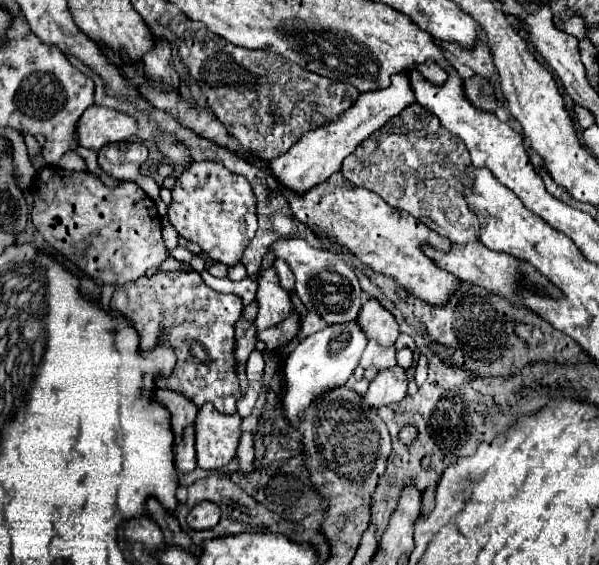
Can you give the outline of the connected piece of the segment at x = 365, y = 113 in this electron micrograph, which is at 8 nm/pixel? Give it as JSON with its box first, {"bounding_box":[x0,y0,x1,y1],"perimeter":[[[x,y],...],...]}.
{"bounding_box":[271,73,415,192],"perimeter":[[[407,73],[395,74],[391,78],[389,88],[383,90],[373,90],[373,92],[363,92],[357,96],[355,104],[347,108],[335,122],[319,126],[307,134],[303,134],[295,146],[291,146],[283,156],[271,160],[271,170],[275,178],[285,186],[295,192],[305,192],[311,190],[313,186],[325,182],[331,174],[339,172],[343,160],[363,142],[367,140],[375,130],[379,130],[387,120],[397,116],[403,108],[415,104],[415,96],[410,86]]]}

